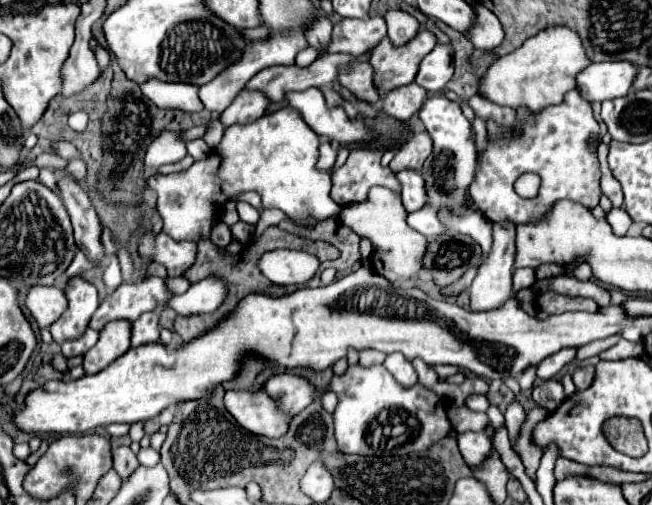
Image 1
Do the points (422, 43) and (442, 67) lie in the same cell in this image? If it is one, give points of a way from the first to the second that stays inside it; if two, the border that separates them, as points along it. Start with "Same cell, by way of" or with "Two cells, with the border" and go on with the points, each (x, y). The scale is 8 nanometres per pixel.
Two cells, with the border (415, 82), (416, 73), (418, 67), (420, 66), (420, 63), (422, 62), (422, 59), (437, 44)

